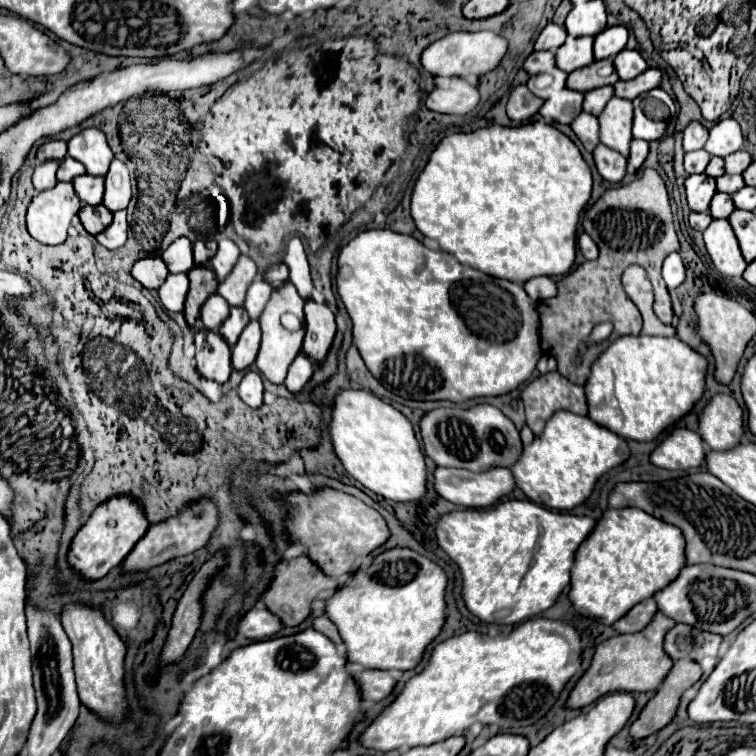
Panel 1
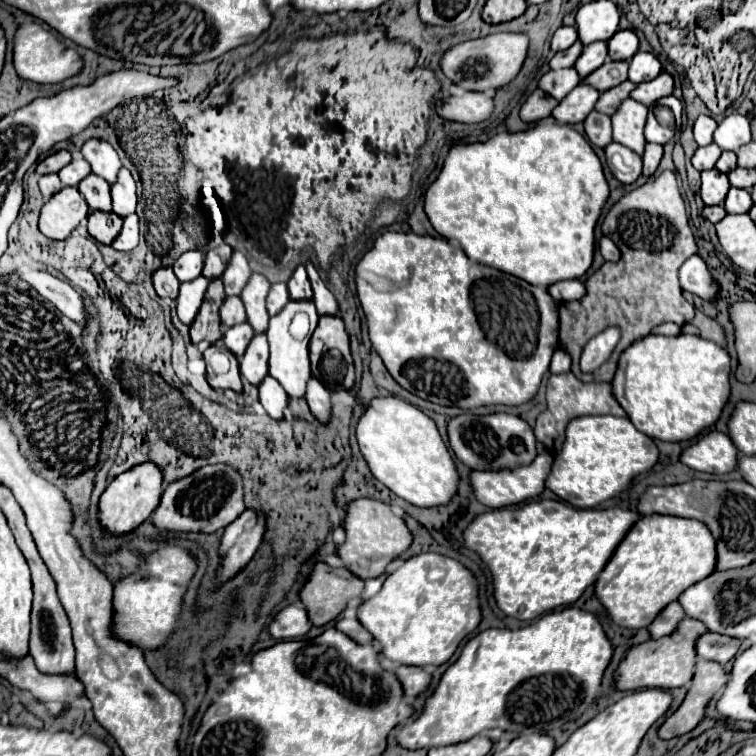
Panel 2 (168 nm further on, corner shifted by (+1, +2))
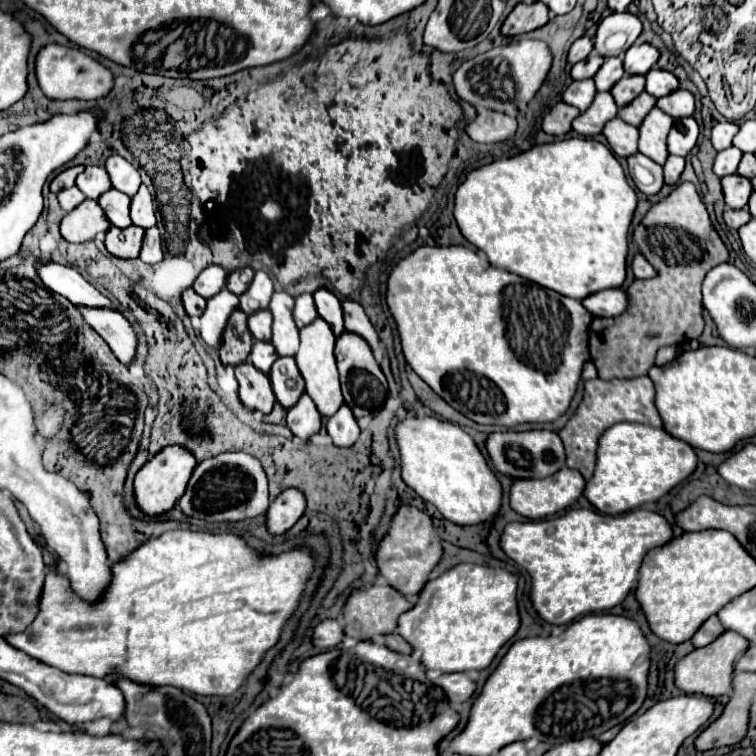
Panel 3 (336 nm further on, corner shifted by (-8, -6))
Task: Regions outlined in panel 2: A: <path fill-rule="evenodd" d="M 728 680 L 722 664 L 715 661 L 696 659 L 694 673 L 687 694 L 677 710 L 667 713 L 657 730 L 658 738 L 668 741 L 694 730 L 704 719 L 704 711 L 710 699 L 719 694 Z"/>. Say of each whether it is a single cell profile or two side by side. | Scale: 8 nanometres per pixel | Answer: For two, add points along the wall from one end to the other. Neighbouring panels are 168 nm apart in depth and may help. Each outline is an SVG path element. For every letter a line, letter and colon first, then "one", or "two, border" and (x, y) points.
A: one

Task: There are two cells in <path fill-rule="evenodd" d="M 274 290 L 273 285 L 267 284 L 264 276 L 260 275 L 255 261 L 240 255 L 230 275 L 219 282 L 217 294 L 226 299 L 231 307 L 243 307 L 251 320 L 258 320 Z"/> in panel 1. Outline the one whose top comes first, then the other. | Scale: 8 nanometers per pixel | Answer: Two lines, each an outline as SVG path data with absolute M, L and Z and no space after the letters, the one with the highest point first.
M240 255L230 275L223 282L219 282L217 294L226 299L231 307L243 307L247 289L257 276L260 276L260 273L255 261L246 255Z
M262 275L257 276L256 280L248 287L243 309L246 310L247 315L250 315L251 320L259 319L274 290L273 285L267 284Z

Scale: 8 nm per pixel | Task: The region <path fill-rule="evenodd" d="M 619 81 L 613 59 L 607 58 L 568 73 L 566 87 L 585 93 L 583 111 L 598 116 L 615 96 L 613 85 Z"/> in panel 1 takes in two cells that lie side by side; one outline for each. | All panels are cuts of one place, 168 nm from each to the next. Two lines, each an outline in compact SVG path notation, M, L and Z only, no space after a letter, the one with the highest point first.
M613 59L597 60L579 70L568 73L566 87L577 92L588 93L590 90L614 85L620 81Z
M613 85L590 90L590 92L585 93L583 111L589 112L589 114L594 116L598 116L603 112L604 107L614 96L615 88Z

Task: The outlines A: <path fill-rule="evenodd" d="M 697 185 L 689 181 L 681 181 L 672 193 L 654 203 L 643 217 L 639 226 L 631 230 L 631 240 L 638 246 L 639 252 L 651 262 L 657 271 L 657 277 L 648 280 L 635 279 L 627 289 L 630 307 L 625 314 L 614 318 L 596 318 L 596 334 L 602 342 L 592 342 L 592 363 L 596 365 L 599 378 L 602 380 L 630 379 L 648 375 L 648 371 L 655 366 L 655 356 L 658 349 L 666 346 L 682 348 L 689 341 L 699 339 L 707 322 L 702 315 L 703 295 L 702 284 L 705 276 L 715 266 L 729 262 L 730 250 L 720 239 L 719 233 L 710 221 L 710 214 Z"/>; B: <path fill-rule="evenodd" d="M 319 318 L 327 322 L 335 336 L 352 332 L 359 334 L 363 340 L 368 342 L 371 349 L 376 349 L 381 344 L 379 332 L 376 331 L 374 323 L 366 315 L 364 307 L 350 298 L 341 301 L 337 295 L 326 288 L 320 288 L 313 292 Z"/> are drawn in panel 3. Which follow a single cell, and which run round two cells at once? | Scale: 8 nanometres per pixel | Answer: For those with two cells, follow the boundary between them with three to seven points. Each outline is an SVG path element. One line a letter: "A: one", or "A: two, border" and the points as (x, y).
A: one
B: two, border (341, 301), (344, 311), (344, 327), (347, 330)

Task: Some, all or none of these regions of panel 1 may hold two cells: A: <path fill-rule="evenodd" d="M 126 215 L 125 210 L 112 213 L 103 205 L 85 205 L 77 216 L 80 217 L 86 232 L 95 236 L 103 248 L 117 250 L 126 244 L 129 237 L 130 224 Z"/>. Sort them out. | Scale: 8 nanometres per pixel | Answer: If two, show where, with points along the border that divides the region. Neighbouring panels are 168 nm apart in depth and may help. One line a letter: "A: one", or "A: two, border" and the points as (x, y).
A: two, border (113, 213), (110, 223), (96, 236)

